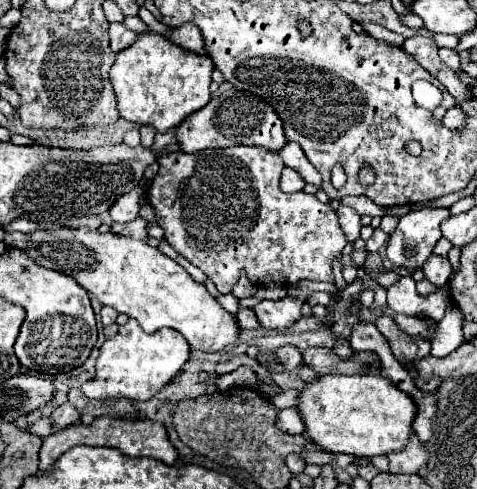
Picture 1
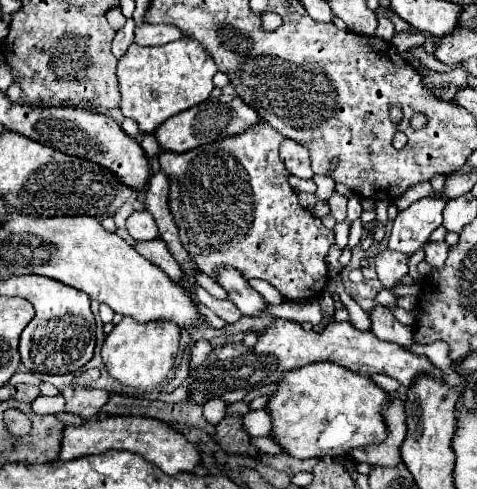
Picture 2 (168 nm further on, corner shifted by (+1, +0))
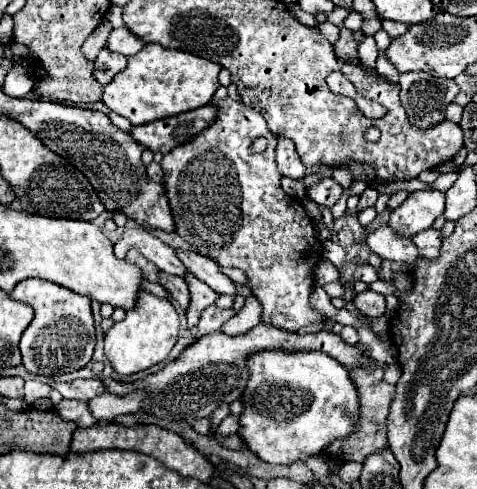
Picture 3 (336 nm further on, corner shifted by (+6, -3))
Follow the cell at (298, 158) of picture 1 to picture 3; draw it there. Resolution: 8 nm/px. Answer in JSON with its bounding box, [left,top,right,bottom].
[276,138,306,180]

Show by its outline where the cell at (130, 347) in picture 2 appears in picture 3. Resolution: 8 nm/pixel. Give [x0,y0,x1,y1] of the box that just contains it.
[104,290,180,376]

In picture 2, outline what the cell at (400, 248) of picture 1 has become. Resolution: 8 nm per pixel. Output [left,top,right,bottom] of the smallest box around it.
[389,197,443,255]

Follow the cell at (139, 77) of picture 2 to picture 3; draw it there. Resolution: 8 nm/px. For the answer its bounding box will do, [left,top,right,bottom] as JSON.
[100,44,220,126]

